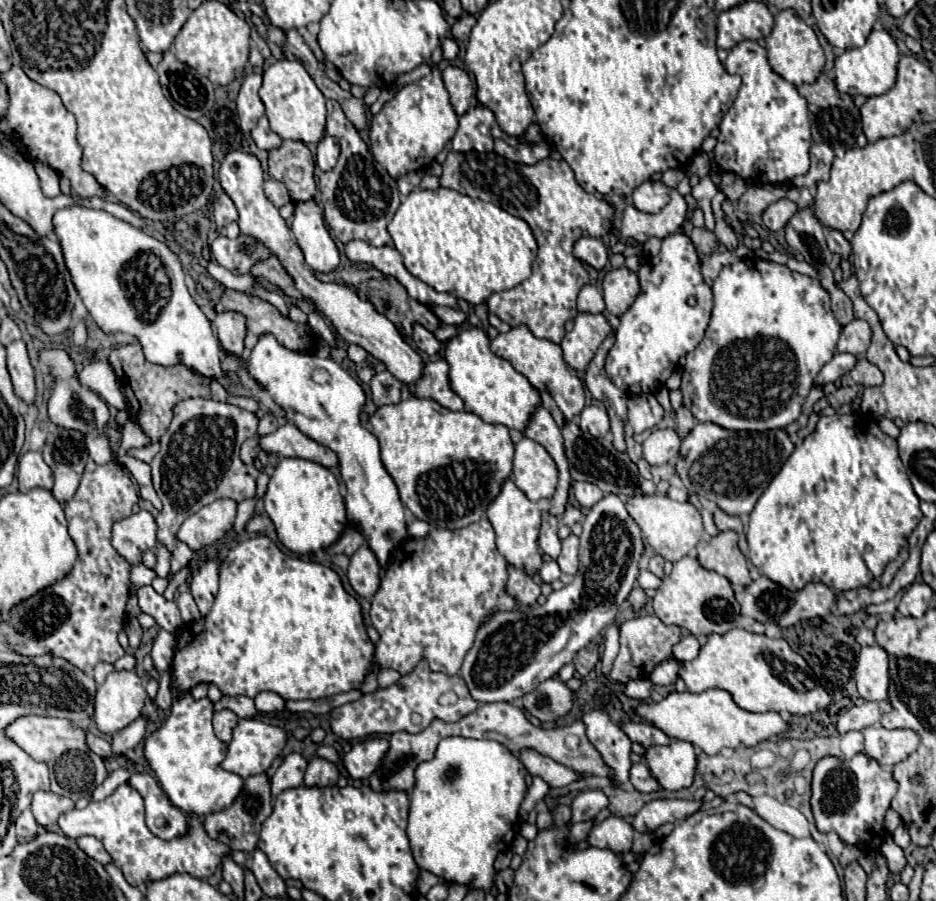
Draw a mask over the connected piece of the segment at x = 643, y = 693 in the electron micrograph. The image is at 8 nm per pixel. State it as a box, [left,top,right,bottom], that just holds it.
[625,678,652,700]

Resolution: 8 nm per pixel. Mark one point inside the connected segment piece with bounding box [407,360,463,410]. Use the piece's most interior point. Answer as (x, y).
(434, 383)

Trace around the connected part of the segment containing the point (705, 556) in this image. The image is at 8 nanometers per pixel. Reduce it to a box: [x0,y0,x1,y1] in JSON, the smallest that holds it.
[697,532,751,586]

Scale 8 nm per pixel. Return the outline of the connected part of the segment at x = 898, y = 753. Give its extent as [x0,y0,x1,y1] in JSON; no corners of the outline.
[863,726,919,768]

